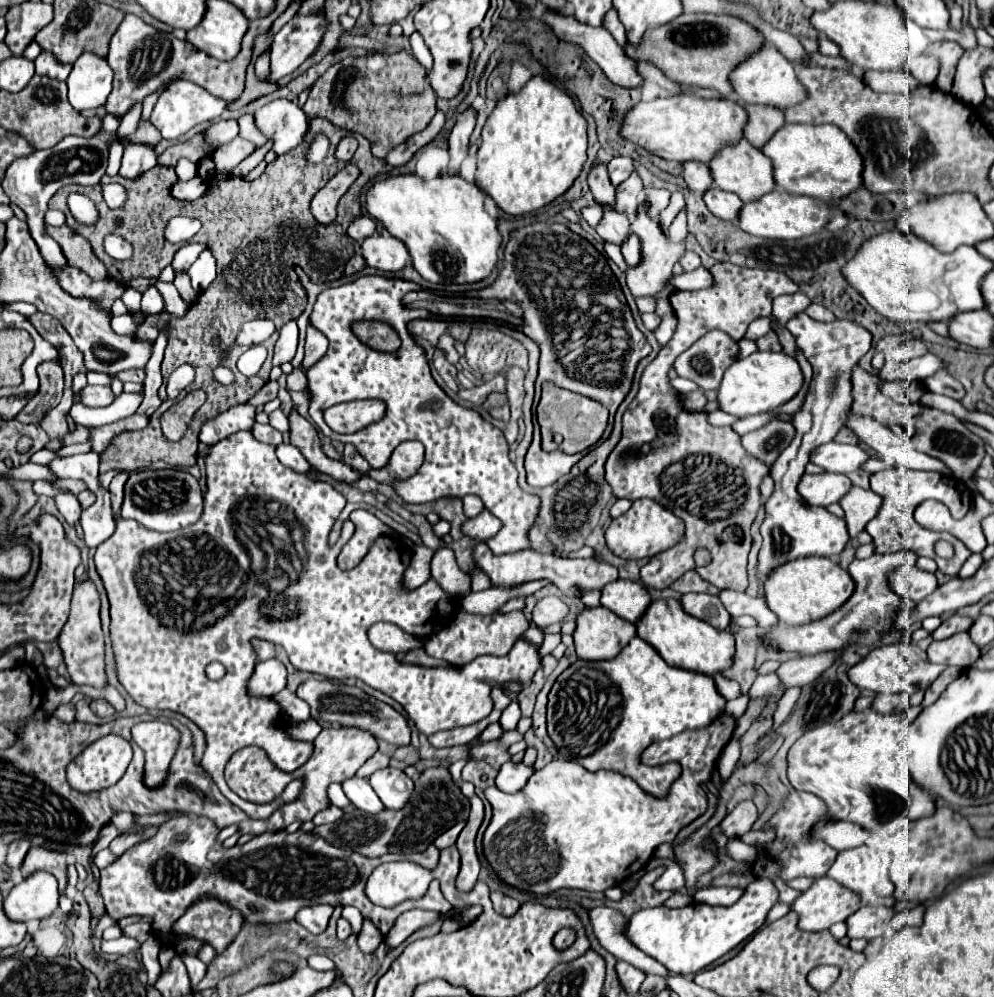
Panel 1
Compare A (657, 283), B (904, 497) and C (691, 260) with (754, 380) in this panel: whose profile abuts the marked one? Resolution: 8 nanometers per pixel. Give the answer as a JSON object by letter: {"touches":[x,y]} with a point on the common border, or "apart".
{"A":"apart","B":"apart","C":"apart"}

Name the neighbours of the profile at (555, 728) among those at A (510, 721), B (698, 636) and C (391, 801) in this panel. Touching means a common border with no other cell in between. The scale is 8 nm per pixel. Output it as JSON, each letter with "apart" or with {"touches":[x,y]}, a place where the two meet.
{"A":"apart","B":{"touches":[668,663]},"C":"apart"}

